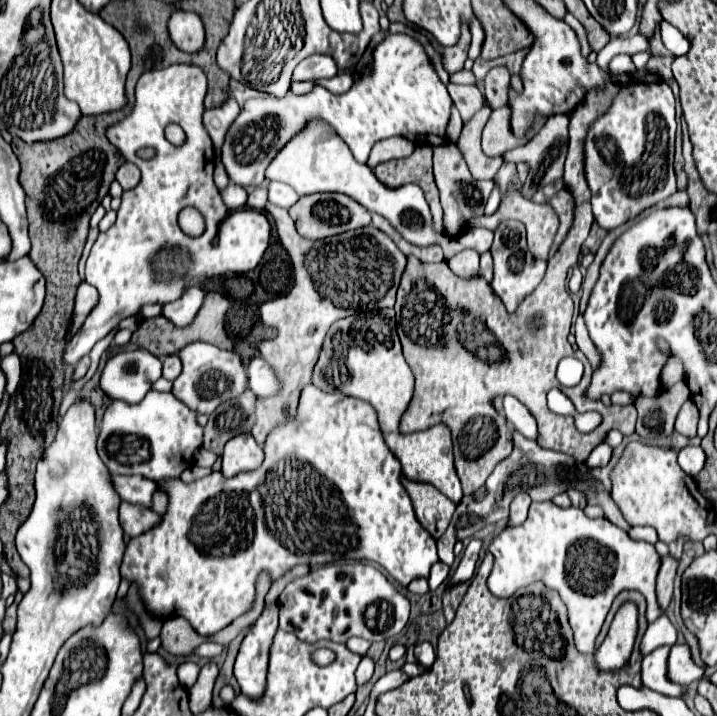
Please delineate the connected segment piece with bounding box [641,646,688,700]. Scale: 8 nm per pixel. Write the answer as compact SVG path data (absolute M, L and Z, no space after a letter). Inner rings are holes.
M660 646L648 656L650 659L642 660L642 683L654 692L660 692L664 696L676 696L676 698L684 700L686 694L688 694L688 686L686 684L672 684L670 678L668 678L668 654L670 654L670 649L669 646Z

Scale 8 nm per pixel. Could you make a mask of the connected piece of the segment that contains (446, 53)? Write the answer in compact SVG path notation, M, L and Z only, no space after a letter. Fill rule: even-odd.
M464 28L462 38L460 38L460 42L456 46L440 46L440 44L436 44L436 50L442 54L444 68L450 74L454 74L454 72L464 68L464 62L468 58L468 46L470 46L470 32L468 32L468 28Z

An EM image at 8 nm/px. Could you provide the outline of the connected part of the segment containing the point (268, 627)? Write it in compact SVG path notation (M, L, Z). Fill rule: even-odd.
M270 606L264 608L262 616L254 622L250 632L242 640L234 664L234 676L238 680L240 692L248 698L260 700L260 696L264 696L268 650L276 630L278 630L278 606Z

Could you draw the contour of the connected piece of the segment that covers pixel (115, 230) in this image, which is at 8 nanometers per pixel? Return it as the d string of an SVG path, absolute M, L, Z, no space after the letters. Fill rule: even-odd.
M176 64L144 74L136 84L136 102L132 112L106 132L110 142L124 154L124 158L140 168L142 180L136 188L122 194L118 220L110 232L100 232L88 256L86 282L98 290L98 304L92 308L86 322L72 336L64 350L64 362L68 366L76 366L76 362L86 356L98 340L116 330L124 318L138 316L142 306L168 304L172 298L176 298L176 290L180 294L180 284L172 284L172 288L168 288L168 284L164 286L164 282L158 282L152 276L152 256L160 248L170 244L184 250L176 248L172 254L160 254L160 262L156 262L156 274L160 274L160 278L180 278L180 274L184 274L186 278L188 272L204 266L200 264L200 254L214 246L218 224L224 214L228 214L228 208L212 178L214 146L202 122L204 98L208 92L206 80L208 78L204 70L188 64ZM168 124L182 126L186 134L182 146L174 146L166 140L164 128ZM146 146L156 148L156 156L152 160L142 160L136 156L138 148ZM186 206L194 206L206 220L206 230L198 238L184 234L178 226L178 214ZM186 250L192 254L192 260Z

